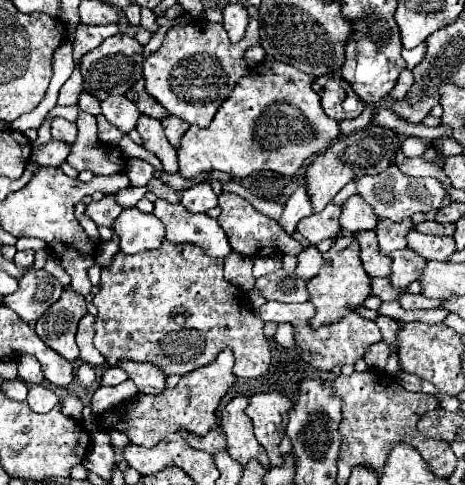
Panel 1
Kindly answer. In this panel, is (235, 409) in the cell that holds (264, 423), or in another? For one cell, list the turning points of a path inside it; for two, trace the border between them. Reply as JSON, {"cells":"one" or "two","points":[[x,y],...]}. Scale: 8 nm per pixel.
{"cells":"two","points":[[250,396],[246,412],[253,422],[257,441],[268,453],[270,466]]}

